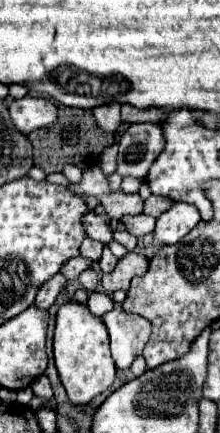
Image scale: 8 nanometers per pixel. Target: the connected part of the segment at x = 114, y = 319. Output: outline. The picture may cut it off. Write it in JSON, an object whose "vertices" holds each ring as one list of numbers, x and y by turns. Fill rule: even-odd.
{"vertices":[[113,309,101,319,111,337,111,355,117,369,129,369,135,357,141,355,151,335,151,325,141,315,127,313,123,309]]}

